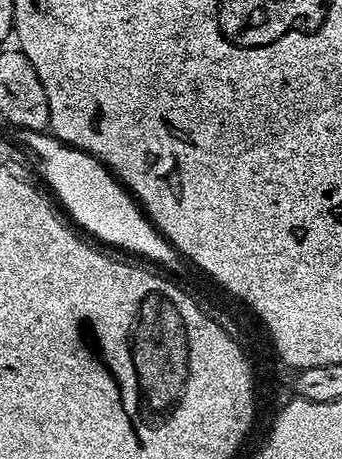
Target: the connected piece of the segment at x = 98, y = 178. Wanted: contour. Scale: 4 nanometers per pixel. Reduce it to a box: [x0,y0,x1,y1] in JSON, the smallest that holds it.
[19,131,177,264]

